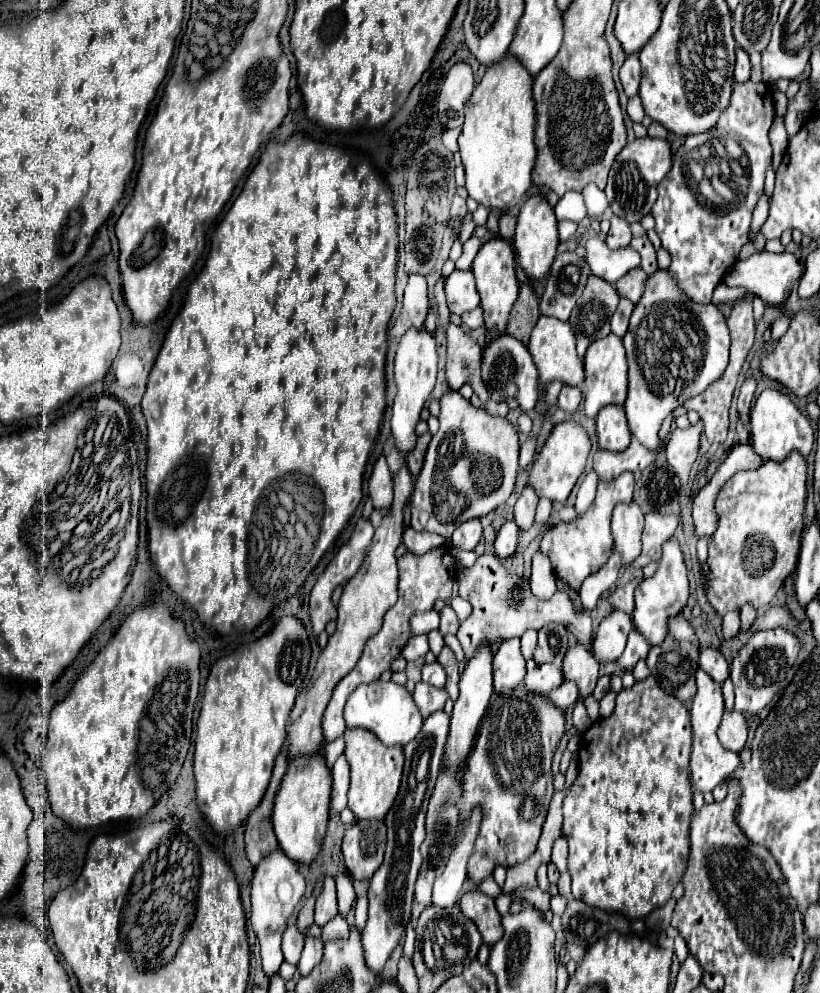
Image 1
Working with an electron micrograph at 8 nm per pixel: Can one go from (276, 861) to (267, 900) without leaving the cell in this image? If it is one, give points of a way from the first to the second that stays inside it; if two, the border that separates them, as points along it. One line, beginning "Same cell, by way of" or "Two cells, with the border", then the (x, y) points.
Same cell, by way of (272, 881)

